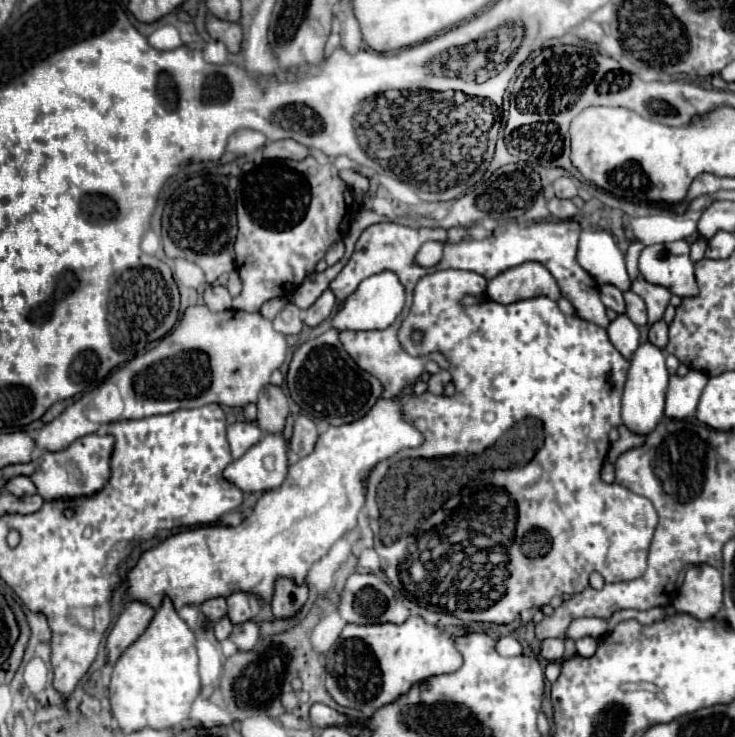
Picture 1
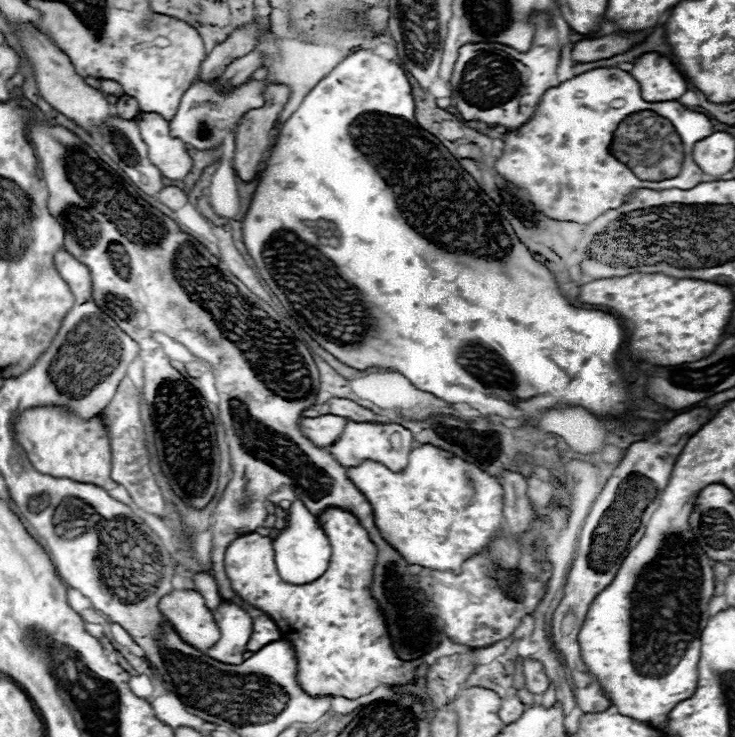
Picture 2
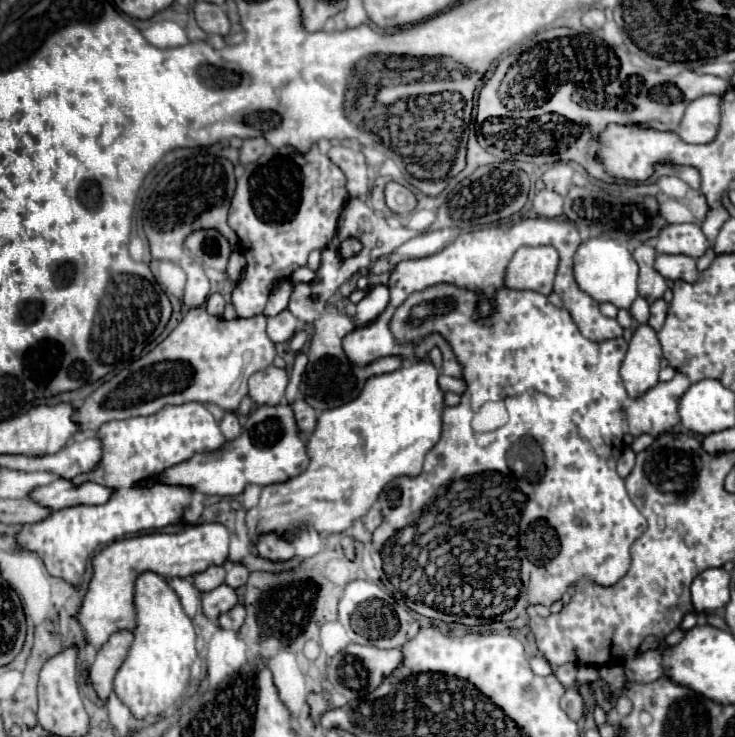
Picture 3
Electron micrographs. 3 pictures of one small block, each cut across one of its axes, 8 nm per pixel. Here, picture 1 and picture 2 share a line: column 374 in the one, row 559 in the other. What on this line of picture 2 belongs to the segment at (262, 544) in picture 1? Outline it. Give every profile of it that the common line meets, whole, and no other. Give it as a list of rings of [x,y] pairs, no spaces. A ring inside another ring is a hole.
[[[420,444],[414,446],[408,458],[408,466],[400,472],[392,472],[380,462],[366,460],[358,466],[350,466],[346,470],[352,484],[366,496],[374,510],[374,522],[380,530],[382,538],[392,544],[394,550],[400,552],[400,556],[408,564],[418,564],[432,570],[452,570],[460,572],[460,566],[464,560],[474,556],[476,552],[482,552],[482,548],[488,546],[492,536],[496,532],[502,532],[504,512],[502,512],[502,496],[504,490],[498,484],[494,476],[480,470],[476,464],[466,462],[442,448],[436,448],[432,444]]]

